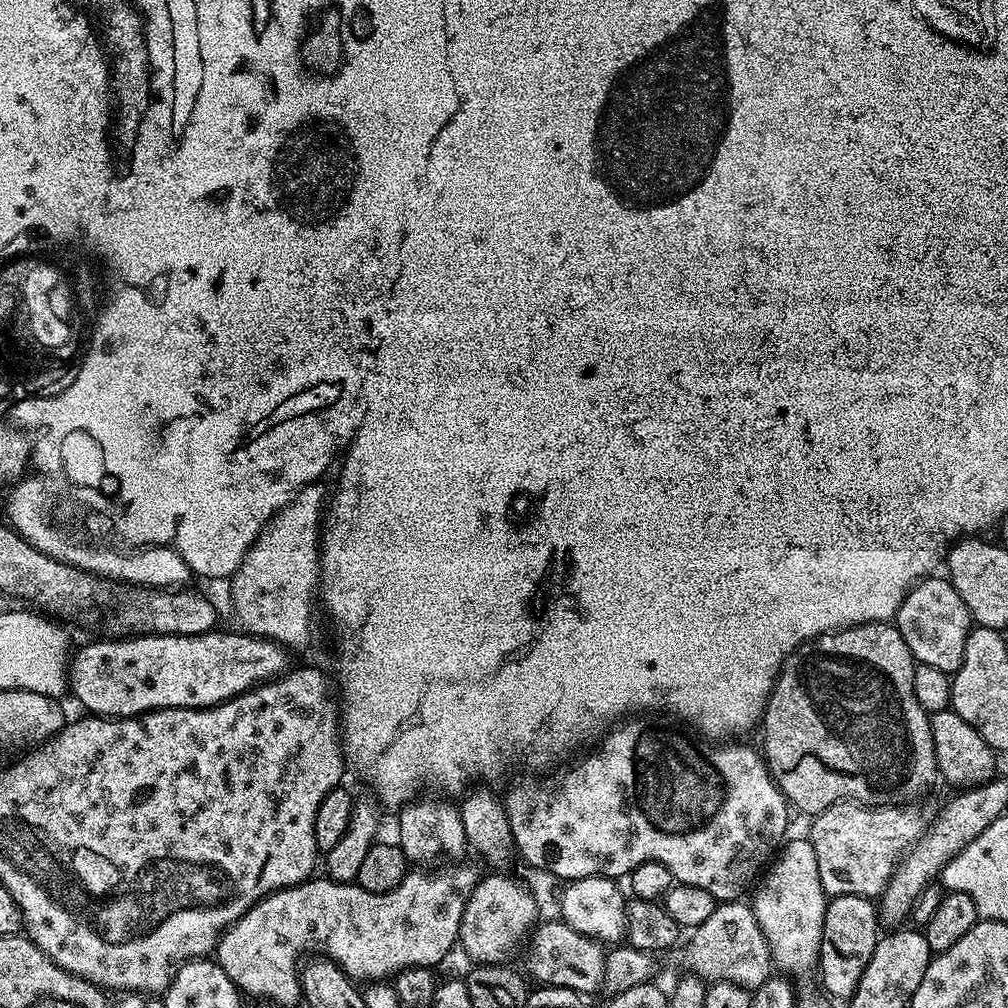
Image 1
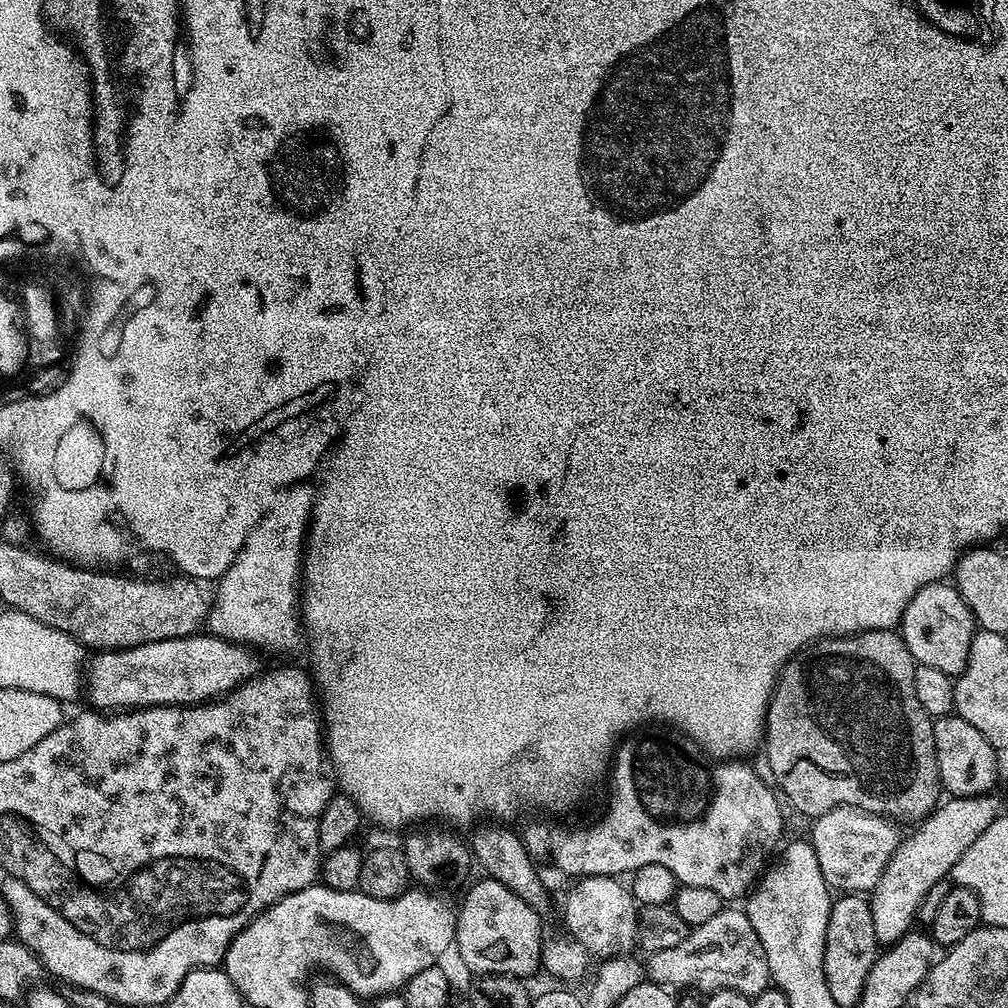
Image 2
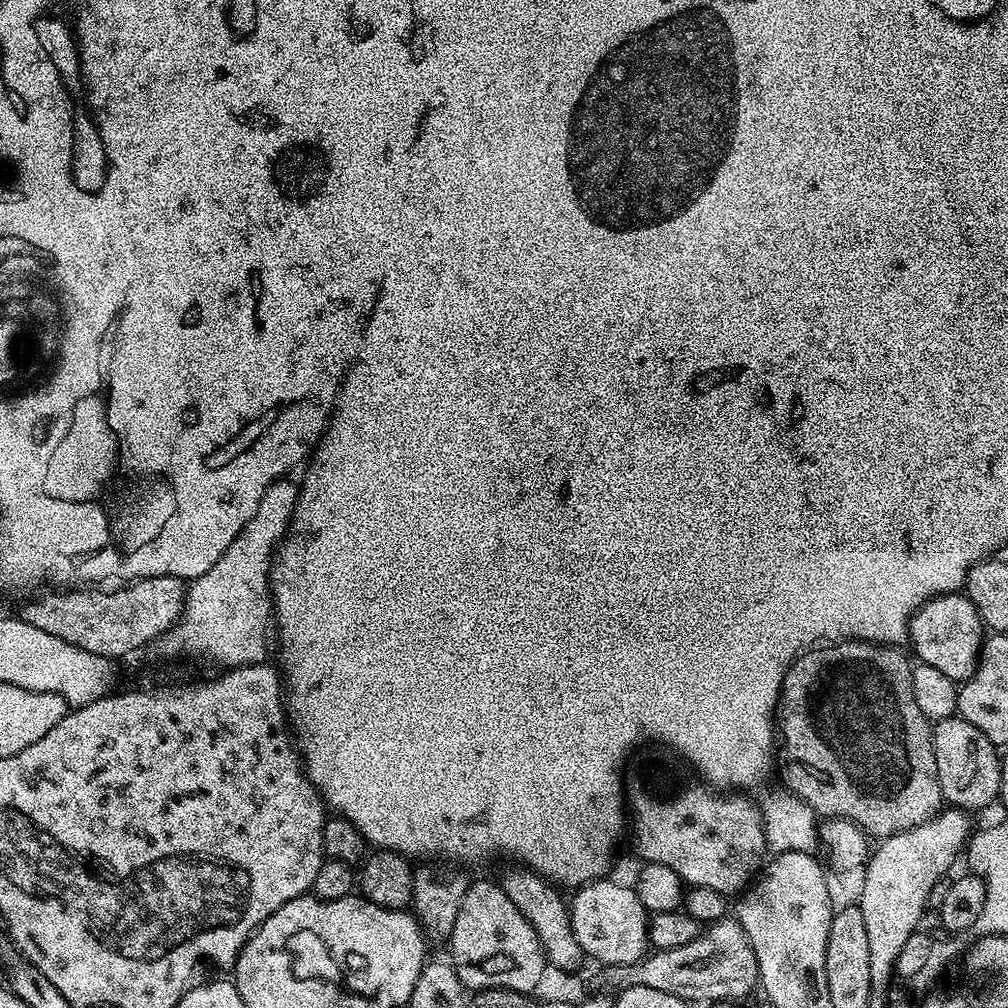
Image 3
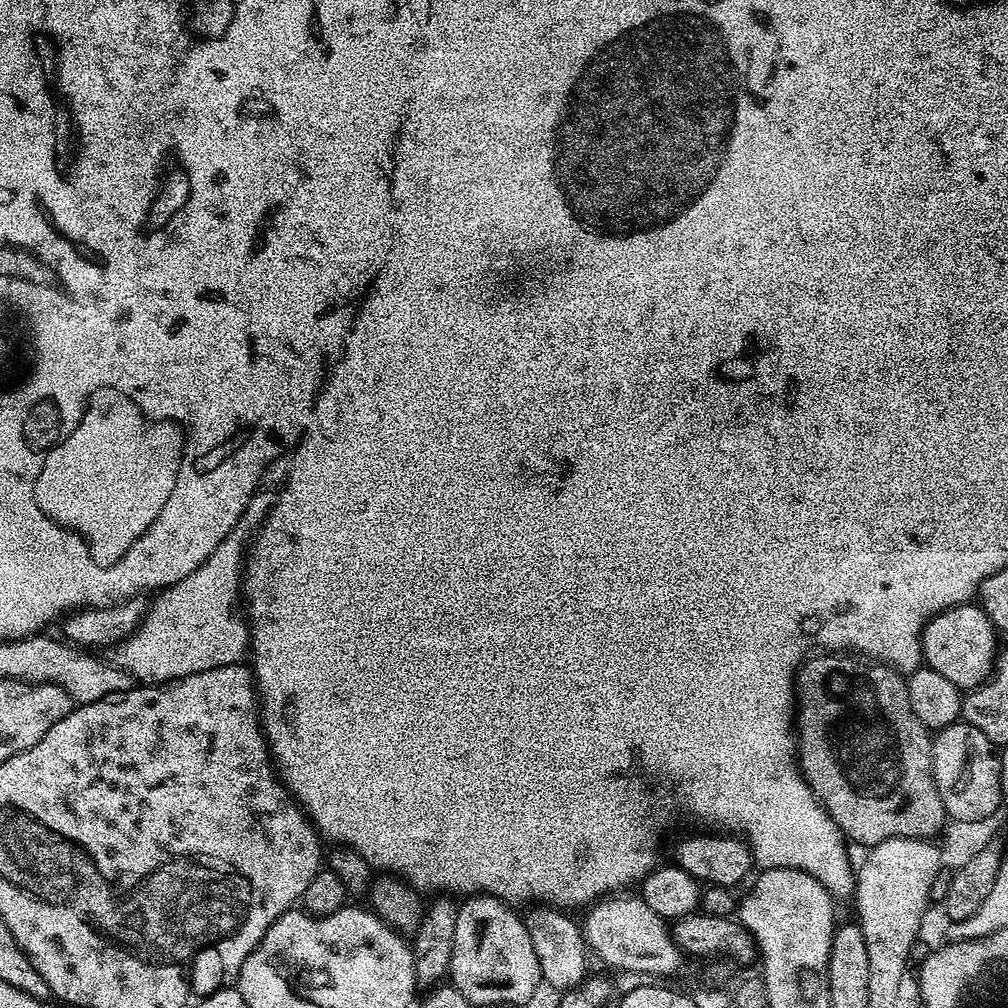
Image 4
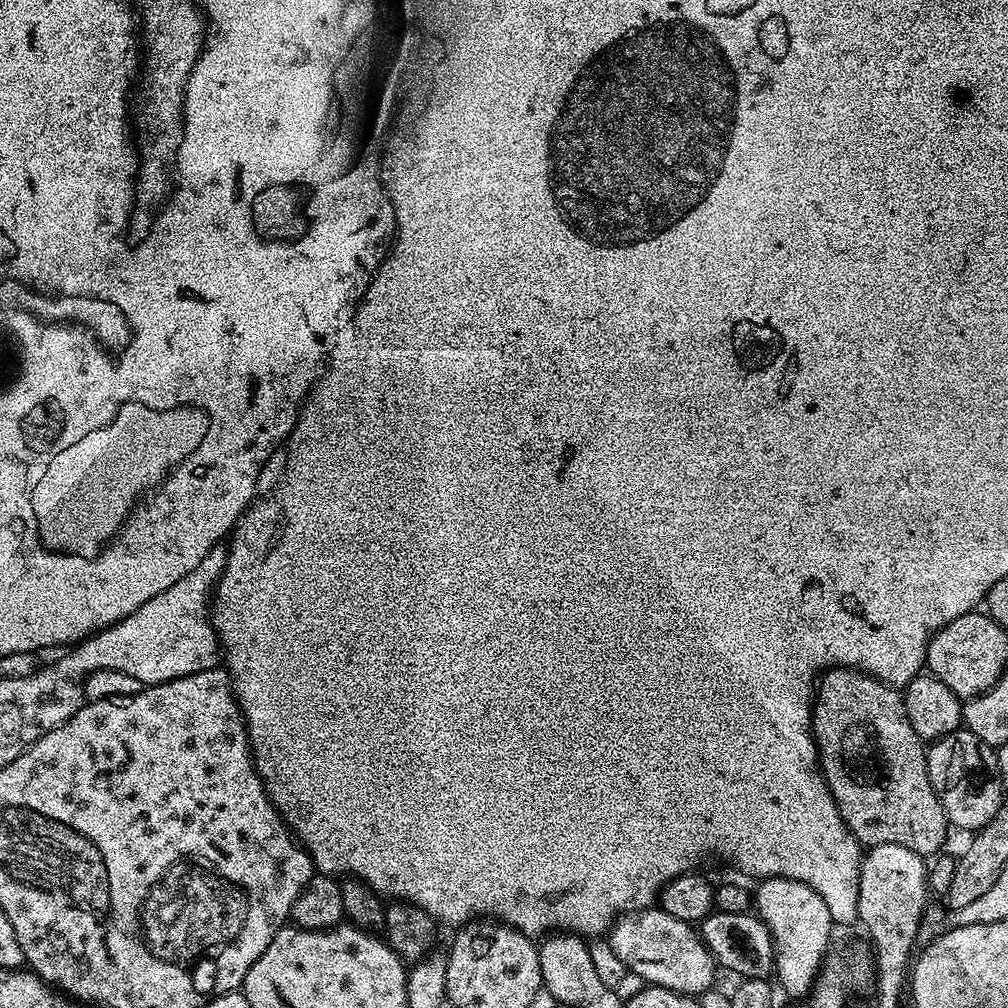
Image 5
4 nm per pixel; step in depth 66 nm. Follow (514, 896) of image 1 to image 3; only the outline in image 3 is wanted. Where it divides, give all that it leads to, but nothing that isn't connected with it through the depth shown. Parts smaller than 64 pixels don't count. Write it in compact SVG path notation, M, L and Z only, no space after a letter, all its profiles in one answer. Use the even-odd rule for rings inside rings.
M473 879L469 883L466 898L458 906L458 918L454 918L451 944L455 970L468 990L507 988L532 994L546 965L544 947L534 926L503 887L488 880Z

